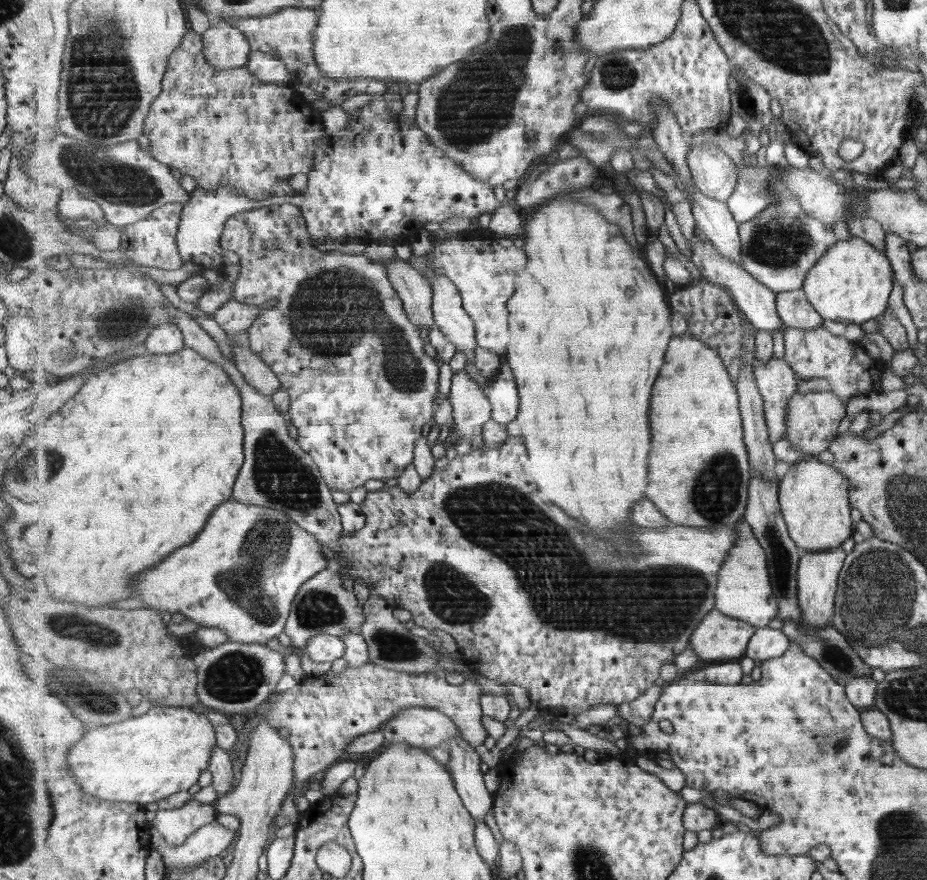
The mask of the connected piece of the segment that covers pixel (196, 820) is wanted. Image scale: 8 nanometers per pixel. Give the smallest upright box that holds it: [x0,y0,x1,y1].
[151,798,218,846]

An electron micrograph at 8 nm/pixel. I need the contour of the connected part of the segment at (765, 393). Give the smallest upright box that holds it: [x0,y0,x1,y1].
[754,357,801,444]

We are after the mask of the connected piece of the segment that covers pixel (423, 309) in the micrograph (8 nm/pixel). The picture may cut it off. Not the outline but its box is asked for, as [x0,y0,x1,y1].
[387,259,436,329]

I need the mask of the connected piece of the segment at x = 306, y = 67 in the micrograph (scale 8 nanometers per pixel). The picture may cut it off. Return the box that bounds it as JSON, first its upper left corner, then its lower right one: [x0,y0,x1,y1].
[229,7,388,106]

